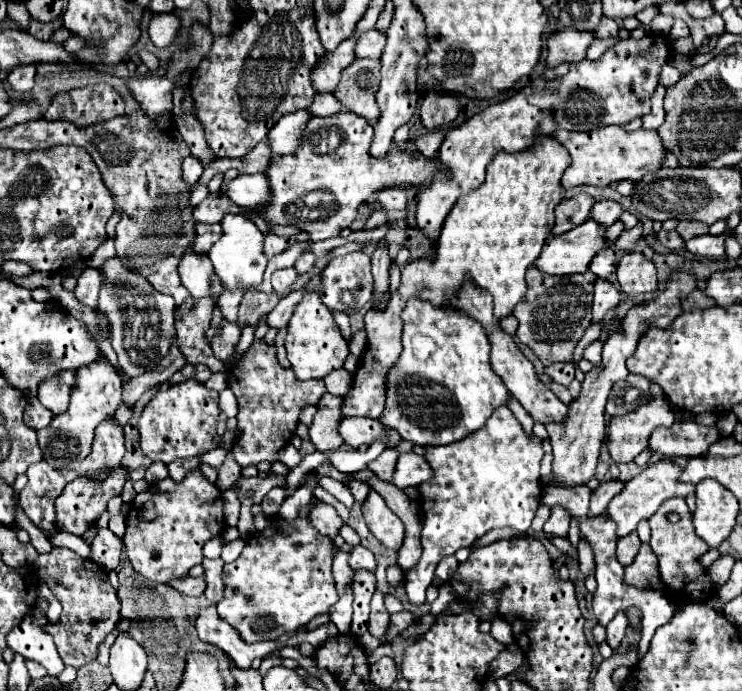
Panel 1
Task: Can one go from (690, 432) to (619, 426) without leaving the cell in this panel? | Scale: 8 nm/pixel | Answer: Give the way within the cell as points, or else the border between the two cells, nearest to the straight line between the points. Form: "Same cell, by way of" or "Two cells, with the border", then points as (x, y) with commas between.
Two cells, with the border (649, 448), (650, 435), (652, 435), (652, 433), (658, 427), (672, 427), (672, 425), (679, 418)

